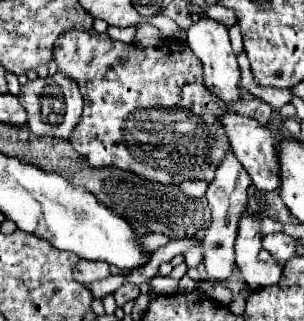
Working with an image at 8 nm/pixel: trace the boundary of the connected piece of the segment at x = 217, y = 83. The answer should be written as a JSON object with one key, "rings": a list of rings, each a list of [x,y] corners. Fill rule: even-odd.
{"rings":[[[201,19],[197,23],[193,23],[187,31],[187,45],[191,47],[191,51],[201,59],[203,63],[203,83],[205,89],[215,95],[217,99],[221,99],[225,105],[237,103],[241,99],[239,93],[239,79],[241,79],[241,71],[237,65],[237,57],[231,49],[229,43],[229,35],[227,35],[227,27],[223,27],[221,23],[213,21],[213,19]]]}

